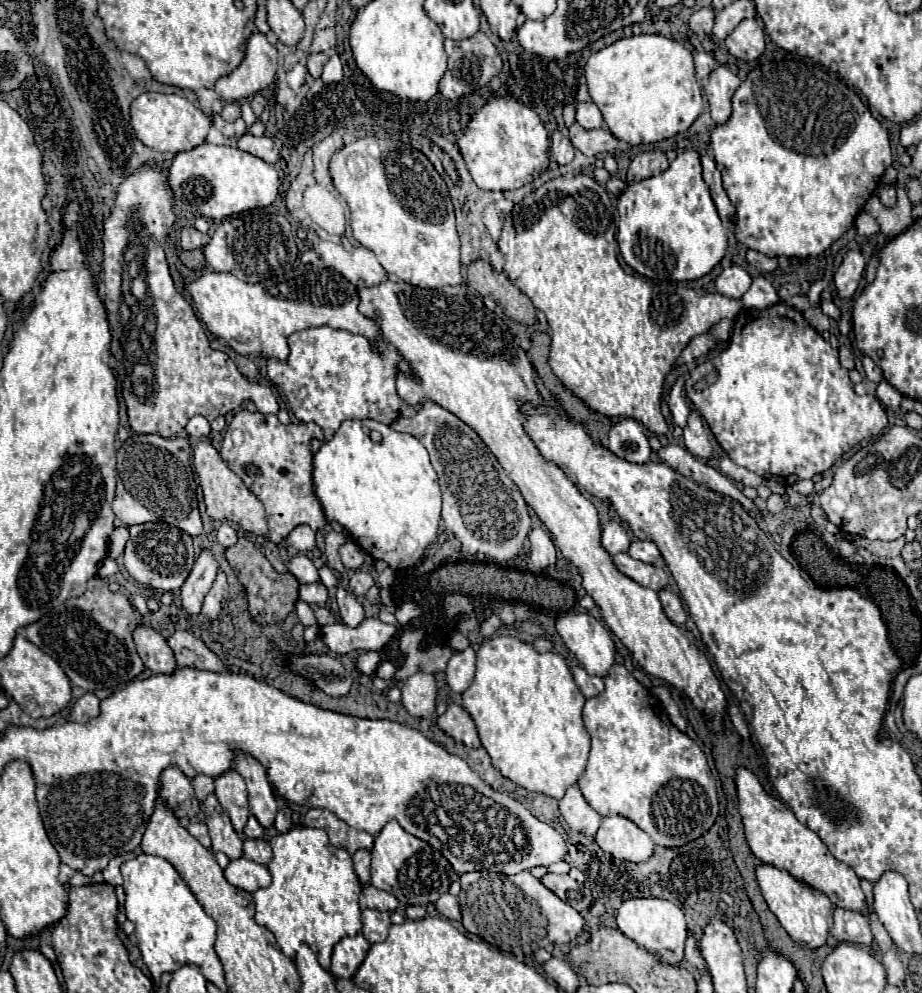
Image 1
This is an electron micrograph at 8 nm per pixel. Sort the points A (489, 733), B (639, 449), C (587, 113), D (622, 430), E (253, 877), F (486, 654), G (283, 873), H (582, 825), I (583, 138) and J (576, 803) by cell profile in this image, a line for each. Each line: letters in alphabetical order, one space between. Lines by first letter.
A F
B D
C
E
G
H J
I

